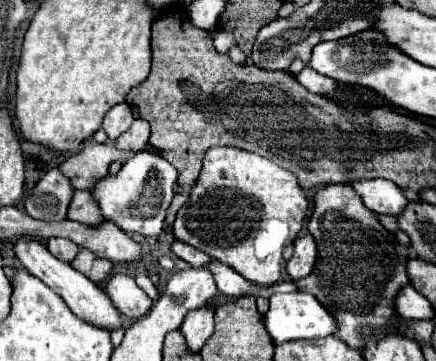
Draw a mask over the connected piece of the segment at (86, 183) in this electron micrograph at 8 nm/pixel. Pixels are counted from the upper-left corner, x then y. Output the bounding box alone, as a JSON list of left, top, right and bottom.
[58,144,132,190]

